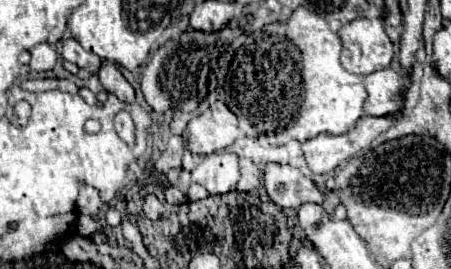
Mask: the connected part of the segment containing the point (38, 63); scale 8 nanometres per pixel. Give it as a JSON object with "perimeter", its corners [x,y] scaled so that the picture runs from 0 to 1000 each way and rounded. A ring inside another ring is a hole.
{"perimeter":[[[86,160],[78,167],[69,190],[69,264],[104,264],[104,257],[118,257],[118,242],[126,234],[126,190],[118,182],[118,167],[109,160]]]}

